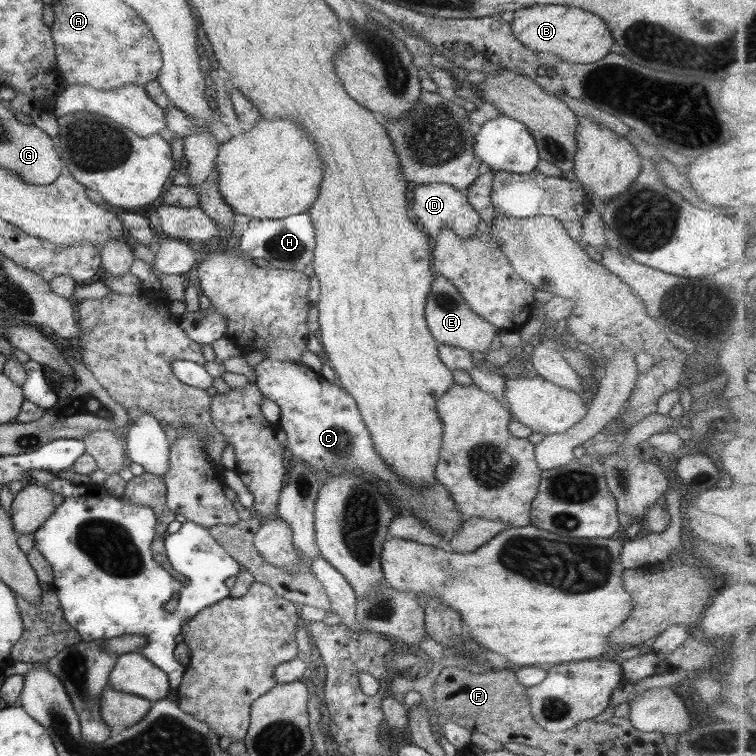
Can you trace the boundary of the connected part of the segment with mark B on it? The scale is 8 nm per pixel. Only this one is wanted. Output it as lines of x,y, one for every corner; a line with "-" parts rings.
529,6
517,10
509,23
511,36
527,50
555,54
560,60
575,64
597,62
613,44
609,30
599,18
569,6

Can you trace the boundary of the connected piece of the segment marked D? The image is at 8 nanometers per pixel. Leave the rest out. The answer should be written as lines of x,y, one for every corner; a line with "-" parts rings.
442,183
410,186
410,188
413,192
413,203
409,206
409,213
419,228
429,237
435,238
439,235
439,231
445,227
451,228
455,235
461,238
468,238
468,236
477,234
479,216
469,206
464,192
459,192

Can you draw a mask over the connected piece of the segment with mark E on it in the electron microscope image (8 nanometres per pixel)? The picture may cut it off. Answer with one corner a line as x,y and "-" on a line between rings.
438,273
431,282
431,289
429,289
429,295
425,301
424,317
430,335
436,343
456,346
469,353
483,352
486,354
491,350
489,346
491,340
495,338
495,334
500,332
492,324
485,322
480,316
471,312
455,287

